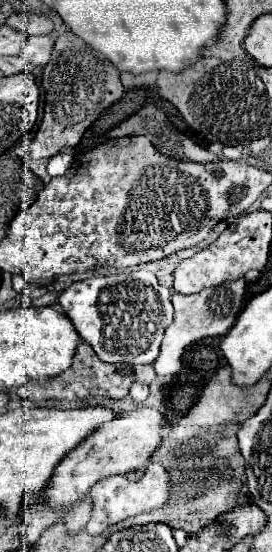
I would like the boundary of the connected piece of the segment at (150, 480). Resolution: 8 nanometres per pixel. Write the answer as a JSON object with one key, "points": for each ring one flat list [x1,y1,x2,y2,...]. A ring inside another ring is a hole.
{"points":[[149,464,143,478,137,482,131,482,126,475,109,476,101,480,97,486,93,486,89,492,89,498,93,500,93,514,87,524,87,532,97,536,103,534,109,526,123,522,125,518,137,516,151,508,161,508,161,504,169,500,167,494,169,494,169,476,165,476,165,468,161,468,161,464]]}

